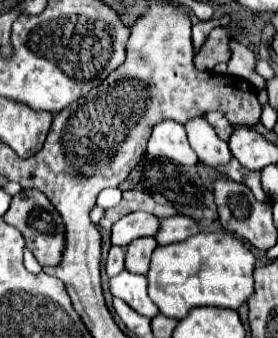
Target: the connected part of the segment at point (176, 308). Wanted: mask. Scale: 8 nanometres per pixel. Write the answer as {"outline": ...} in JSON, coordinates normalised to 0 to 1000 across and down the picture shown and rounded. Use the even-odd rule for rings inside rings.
{"outline":[[[716,686],[665,716],[558,734],[543,757],[543,793],[529,805],[536,882],[565,899],[579,929],[629,947],[651,947],[701,905],[795,905],[853,917],[910,870],[910,799],[917,757],[867,704],[817,686]]]}

